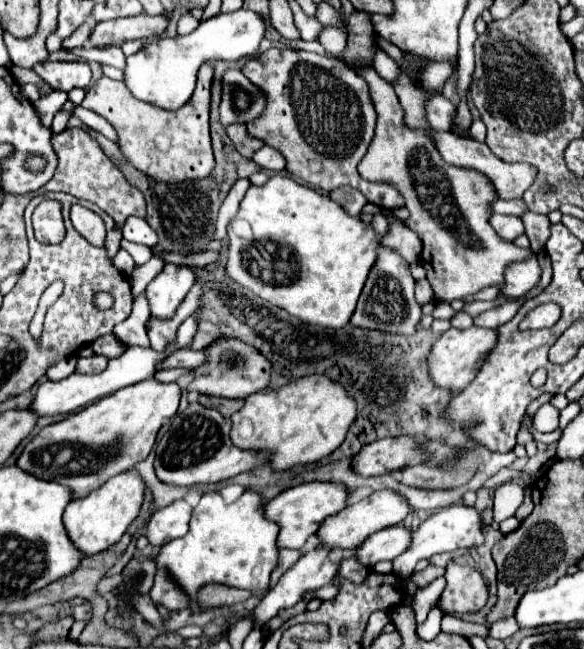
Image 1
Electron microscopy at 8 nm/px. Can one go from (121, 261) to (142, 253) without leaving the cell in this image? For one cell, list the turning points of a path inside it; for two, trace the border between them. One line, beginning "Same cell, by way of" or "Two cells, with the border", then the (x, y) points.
Two cells, with the border (121, 248), (126, 250), (128, 254), (131, 254), (132, 258), (134, 259), (134, 262), (137, 265)

